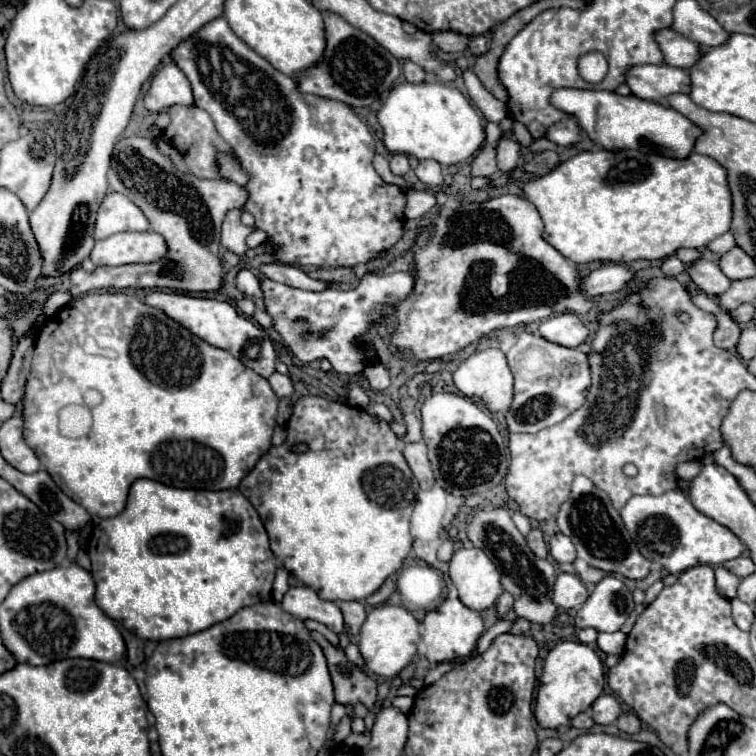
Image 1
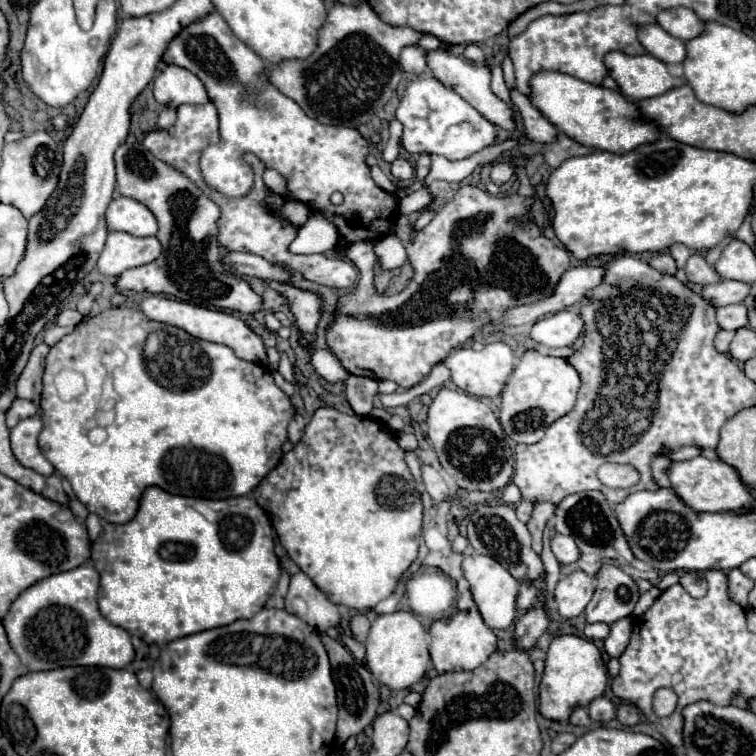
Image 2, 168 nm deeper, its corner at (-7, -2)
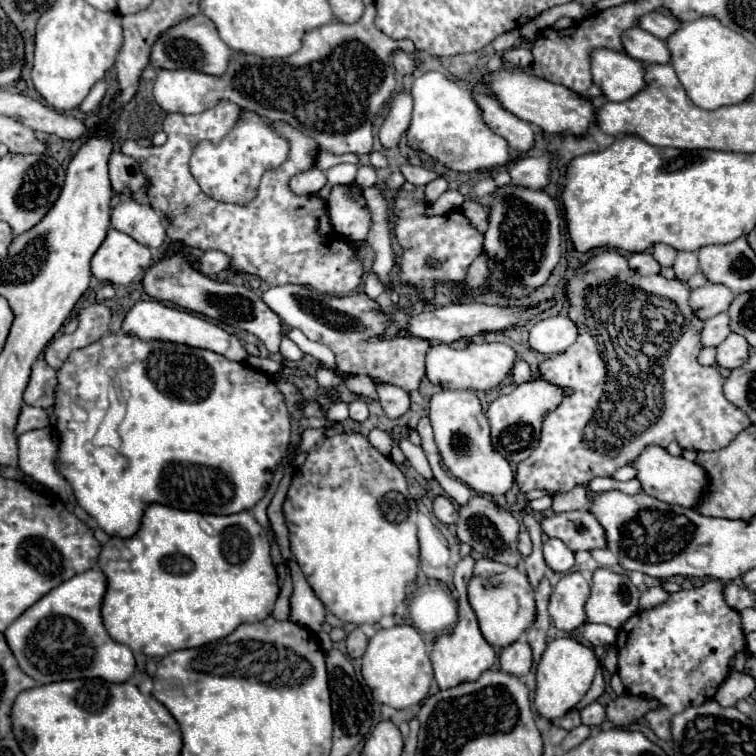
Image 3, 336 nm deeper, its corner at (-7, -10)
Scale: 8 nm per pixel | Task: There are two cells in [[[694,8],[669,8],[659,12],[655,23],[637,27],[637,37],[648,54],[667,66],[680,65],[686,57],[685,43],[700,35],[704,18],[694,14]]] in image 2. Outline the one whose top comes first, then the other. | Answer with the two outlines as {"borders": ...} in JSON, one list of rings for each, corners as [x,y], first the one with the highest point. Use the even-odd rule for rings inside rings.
{"borders":[[[[688,7],[669,8],[659,12],[655,23],[666,30],[670,36],[686,43],[693,36],[700,35],[704,26],[704,18],[698,18],[694,11],[694,8]]],[[[657,23],[641,24],[637,27],[637,37],[648,54],[665,62],[667,66],[680,65],[686,57],[685,42],[670,36]]]]}

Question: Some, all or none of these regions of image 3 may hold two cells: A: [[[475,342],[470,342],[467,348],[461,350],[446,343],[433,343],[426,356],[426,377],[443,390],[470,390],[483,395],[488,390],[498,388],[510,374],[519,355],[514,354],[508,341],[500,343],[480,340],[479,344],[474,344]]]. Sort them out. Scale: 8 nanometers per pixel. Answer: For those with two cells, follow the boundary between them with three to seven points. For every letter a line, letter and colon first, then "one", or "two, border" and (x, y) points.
A: one

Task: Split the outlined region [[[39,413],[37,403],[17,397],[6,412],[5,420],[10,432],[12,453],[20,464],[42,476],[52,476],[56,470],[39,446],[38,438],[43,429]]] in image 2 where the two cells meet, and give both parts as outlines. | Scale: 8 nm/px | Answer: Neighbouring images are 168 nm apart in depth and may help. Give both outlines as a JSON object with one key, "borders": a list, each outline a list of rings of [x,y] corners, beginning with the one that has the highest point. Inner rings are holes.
{"borders":[[[[20,397],[12,402],[10,409],[6,412],[6,424],[9,429],[15,428],[16,424],[19,424],[21,420],[28,419],[39,415],[40,409],[37,403],[31,400],[23,400]]],[[[39,415],[21,420],[15,428],[9,429],[12,453],[26,468],[31,468],[42,476],[52,476],[56,470],[44,457],[39,446],[38,438],[42,429],[42,419]]]]}

